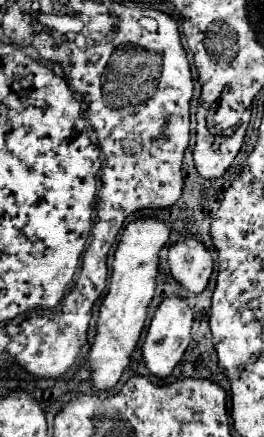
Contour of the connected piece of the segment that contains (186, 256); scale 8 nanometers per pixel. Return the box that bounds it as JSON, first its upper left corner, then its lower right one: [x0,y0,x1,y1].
[168,236,214,294]

